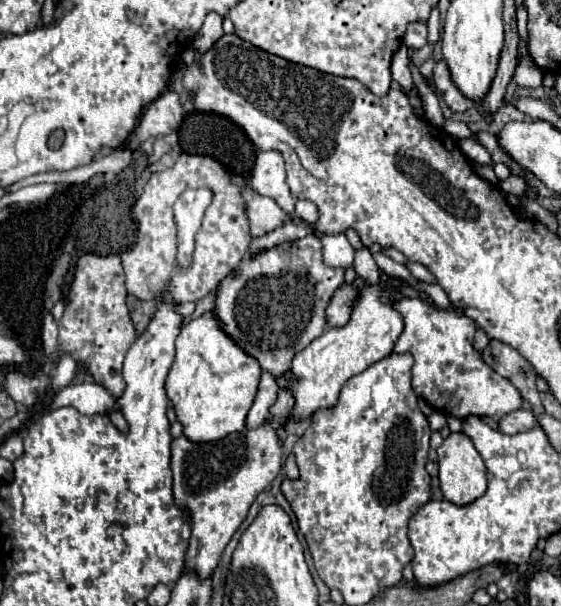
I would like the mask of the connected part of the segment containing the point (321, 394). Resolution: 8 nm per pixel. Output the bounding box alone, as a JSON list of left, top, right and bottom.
[278,278,408,418]

